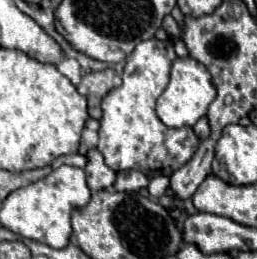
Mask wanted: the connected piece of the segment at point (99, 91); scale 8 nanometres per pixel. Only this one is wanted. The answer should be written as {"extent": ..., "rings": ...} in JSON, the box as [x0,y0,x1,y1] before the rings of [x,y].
{"extent":[79,69,121,119],"rings":[[[115,69],[107,71],[91,71],[83,75],[83,81],[79,83],[79,93],[87,97],[89,101],[89,115],[93,119],[101,117],[101,99],[115,87],[121,85],[121,75]]]}

